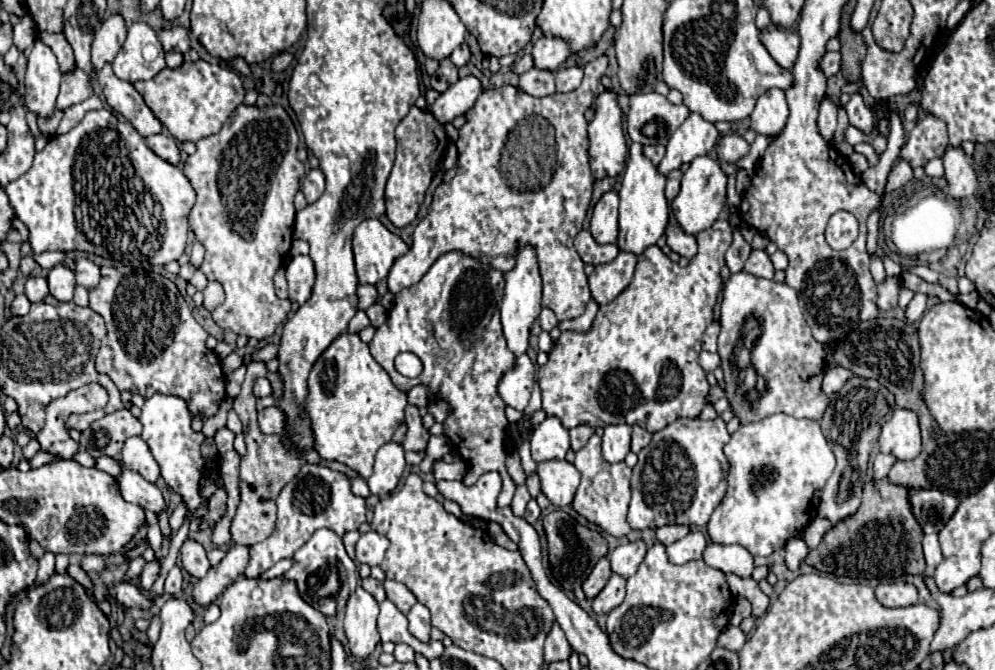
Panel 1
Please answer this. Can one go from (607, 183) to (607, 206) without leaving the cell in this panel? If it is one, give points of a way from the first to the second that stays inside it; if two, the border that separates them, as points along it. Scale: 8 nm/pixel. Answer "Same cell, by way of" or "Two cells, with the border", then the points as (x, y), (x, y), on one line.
Two cells, with the border (591, 209), (594, 208), (595, 204), (600, 200), (600, 197), (603, 196), (605, 192), (610, 192), (613, 189)

